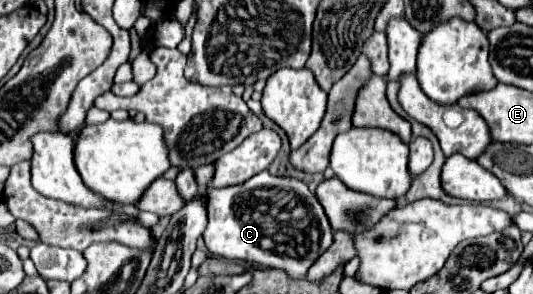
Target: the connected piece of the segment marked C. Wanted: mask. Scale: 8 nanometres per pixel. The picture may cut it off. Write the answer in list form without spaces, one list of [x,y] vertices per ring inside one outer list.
[[[268,170],[242,186],[208,188],[208,226],[204,242],[210,254],[228,260],[256,262],[284,270],[290,278],[304,278],[308,268],[334,242],[334,230],[318,198],[292,176],[274,176]]]

